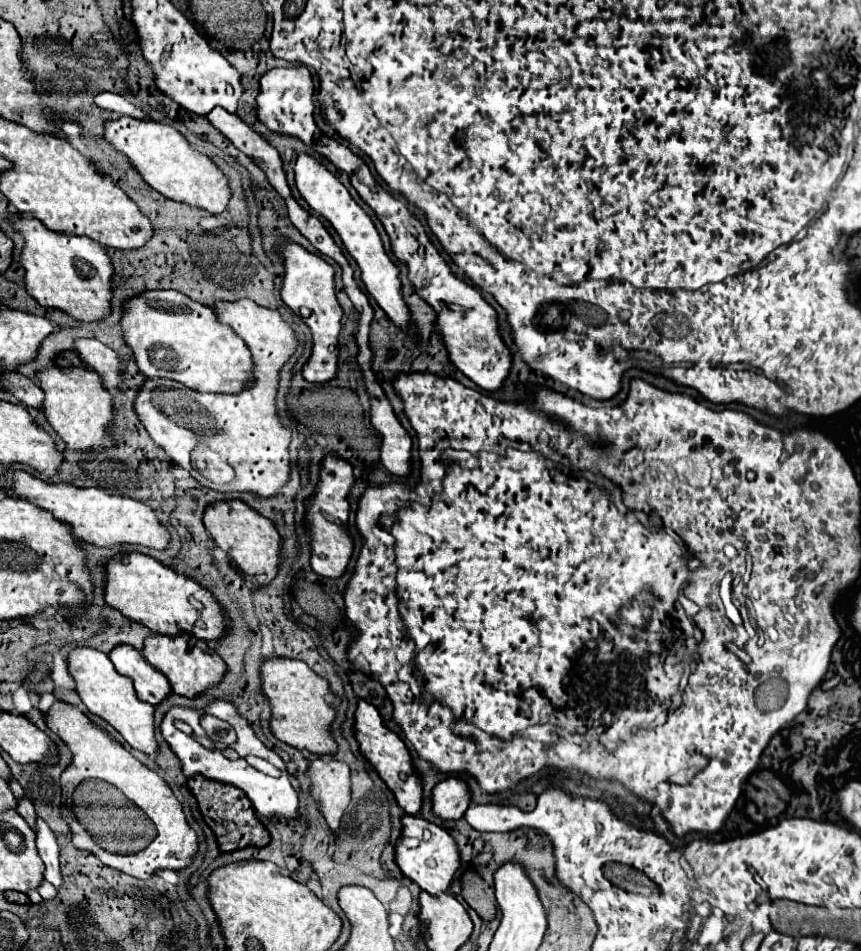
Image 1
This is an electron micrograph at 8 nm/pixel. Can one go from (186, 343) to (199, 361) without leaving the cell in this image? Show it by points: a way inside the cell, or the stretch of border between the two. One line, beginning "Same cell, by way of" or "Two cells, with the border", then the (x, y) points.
Same cell, by way of (198, 349)

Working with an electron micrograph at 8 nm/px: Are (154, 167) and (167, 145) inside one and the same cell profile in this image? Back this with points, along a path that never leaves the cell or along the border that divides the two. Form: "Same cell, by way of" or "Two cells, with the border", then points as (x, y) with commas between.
Same cell, by way of (157, 156)

